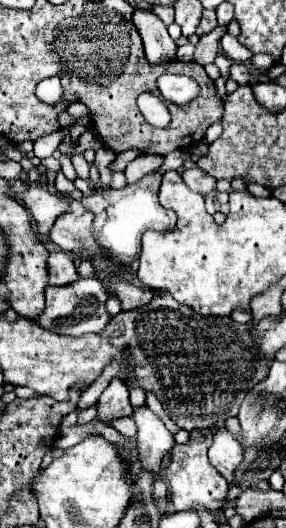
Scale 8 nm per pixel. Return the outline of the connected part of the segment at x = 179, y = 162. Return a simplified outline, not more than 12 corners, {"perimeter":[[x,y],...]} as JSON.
{"perimeter":[[177,149],[164,157],[158,173],[177,170],[190,154]]}

